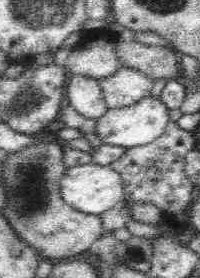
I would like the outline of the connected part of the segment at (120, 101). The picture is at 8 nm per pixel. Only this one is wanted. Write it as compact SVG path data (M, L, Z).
M120 67L112 76L99 81L109 109L124 108L150 96L153 82L143 72L126 67Z

